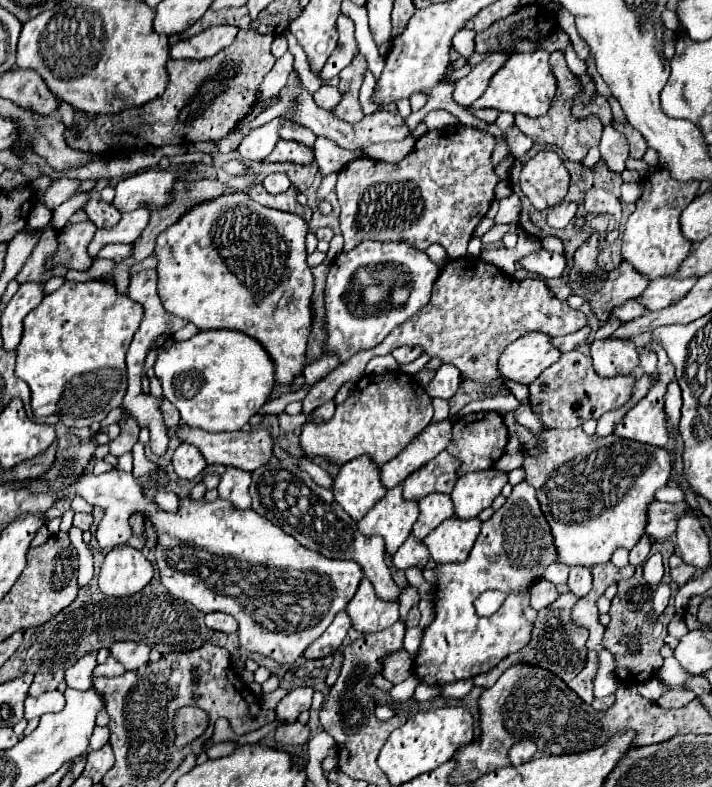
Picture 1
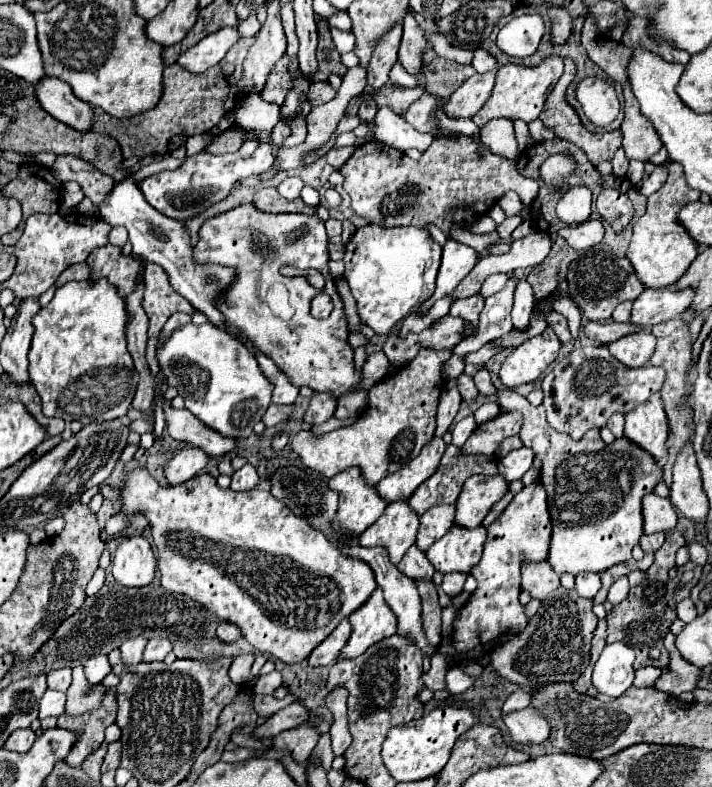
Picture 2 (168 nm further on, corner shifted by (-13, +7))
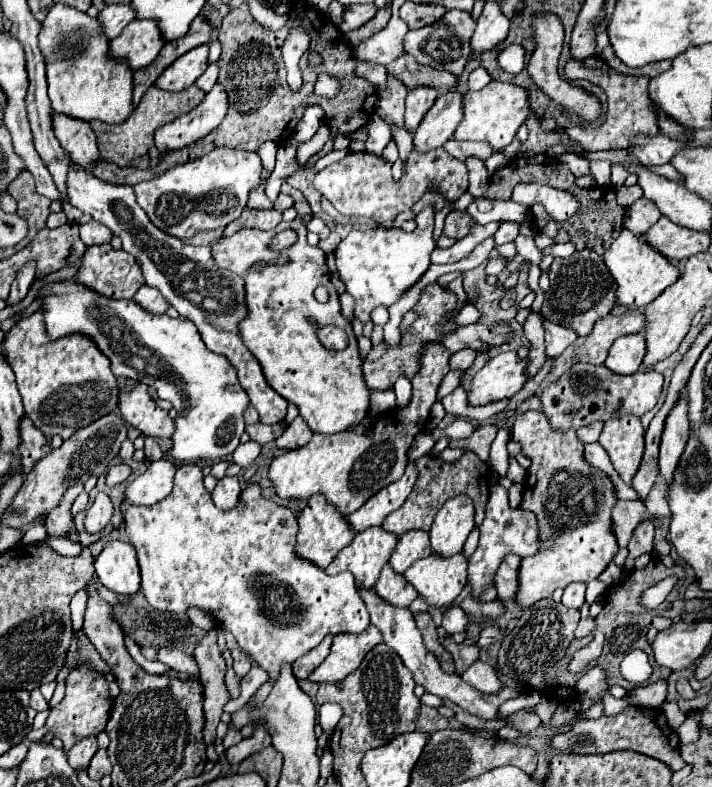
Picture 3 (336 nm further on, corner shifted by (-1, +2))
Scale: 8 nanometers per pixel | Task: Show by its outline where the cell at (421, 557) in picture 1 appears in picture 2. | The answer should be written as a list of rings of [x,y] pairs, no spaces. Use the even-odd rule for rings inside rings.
[[[413,545],[405,557],[401,559],[401,563],[397,565],[397,569],[405,575],[409,575],[411,579],[431,579],[435,569],[433,565],[429,565],[429,559],[425,559],[425,551],[417,549],[417,545]]]

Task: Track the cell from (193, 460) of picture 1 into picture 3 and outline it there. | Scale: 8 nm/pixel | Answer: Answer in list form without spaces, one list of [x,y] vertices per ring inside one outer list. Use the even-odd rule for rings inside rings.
[[[169,460],[151,462],[147,472],[137,476],[125,490],[125,502],[131,506],[153,506],[161,502],[173,488],[177,466]]]

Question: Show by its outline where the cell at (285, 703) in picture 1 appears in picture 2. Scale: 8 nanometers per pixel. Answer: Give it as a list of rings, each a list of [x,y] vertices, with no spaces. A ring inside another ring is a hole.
[[[291,703],[287,707],[283,707],[281,711],[277,711],[273,717],[269,717],[265,721],[265,725],[257,727],[253,731],[253,737],[257,739],[265,739],[265,737],[275,737],[277,733],[285,731],[285,729],[293,729],[301,723],[305,723],[309,719],[309,711],[305,705],[301,703]]]

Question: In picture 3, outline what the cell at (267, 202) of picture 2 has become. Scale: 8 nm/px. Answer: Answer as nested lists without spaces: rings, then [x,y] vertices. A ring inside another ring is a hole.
[[[247,208],[241,218],[233,220],[225,230],[223,236],[231,236],[241,228],[259,228],[259,230],[273,230],[281,222],[281,212],[277,210],[251,210]]]

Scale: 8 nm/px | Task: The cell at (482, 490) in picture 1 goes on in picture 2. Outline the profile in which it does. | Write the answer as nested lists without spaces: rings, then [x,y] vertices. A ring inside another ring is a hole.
[[[473,475],[465,481],[463,491],[457,499],[455,523],[461,527],[477,527],[489,513],[489,509],[509,491],[509,483],[505,477],[481,477]]]

